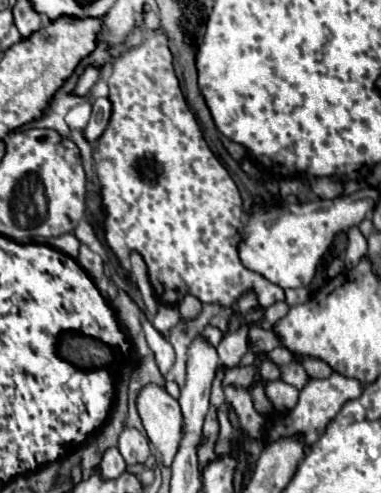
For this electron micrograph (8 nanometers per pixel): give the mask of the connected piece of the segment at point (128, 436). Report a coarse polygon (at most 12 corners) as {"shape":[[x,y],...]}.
{"shape":[[125,426],[119,450],[127,464],[145,462],[149,442],[137,428]]}

